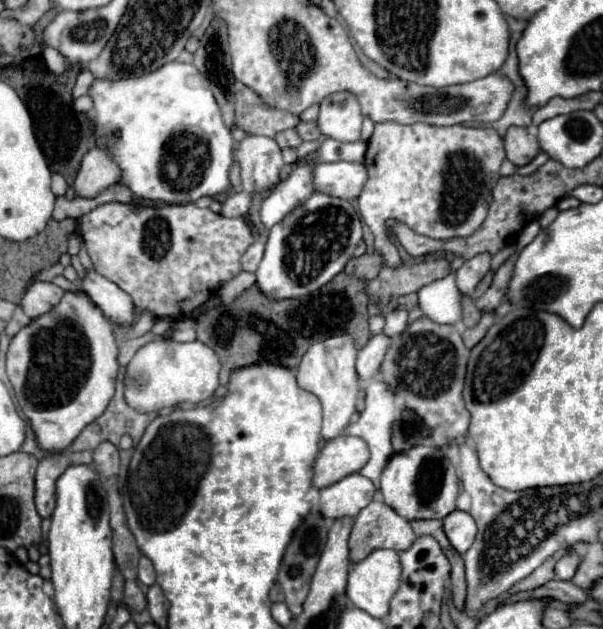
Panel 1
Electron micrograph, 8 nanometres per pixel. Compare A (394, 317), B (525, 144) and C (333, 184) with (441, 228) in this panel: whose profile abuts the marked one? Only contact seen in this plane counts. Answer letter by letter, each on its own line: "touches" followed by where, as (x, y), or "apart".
A: apart
B: touches (503, 148)
C: touches (365, 181)

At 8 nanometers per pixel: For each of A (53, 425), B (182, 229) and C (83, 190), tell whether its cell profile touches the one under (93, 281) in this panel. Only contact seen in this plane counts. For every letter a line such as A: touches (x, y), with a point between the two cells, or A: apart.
A: touches (98, 307)
B: touches (119, 288)
C: apart

